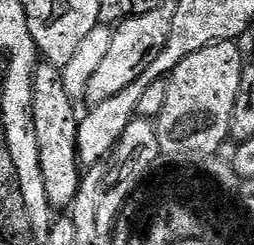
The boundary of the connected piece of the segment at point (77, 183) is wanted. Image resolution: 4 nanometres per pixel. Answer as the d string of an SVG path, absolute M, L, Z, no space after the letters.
M47 62L34 69L34 129L40 150L41 170L44 174L44 190L48 194L51 209L69 209L82 185L83 169L78 158L77 134L79 113L74 113L75 101L64 90L59 69Z

